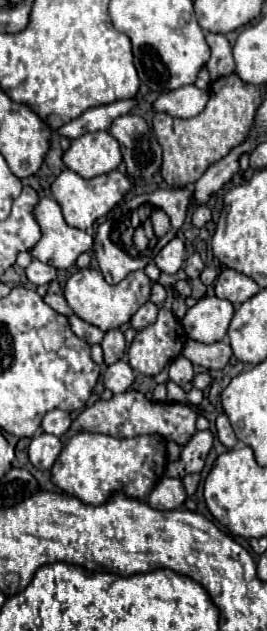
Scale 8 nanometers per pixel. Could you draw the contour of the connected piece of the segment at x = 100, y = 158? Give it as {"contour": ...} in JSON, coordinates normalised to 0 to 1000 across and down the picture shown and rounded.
{"contour":[[[408,208],[326,211],[266,223],[258,239],[236,246],[251,268],[296,274],[311,284],[348,284],[363,277],[438,268],[461,255],[446,227],[408,214]]]}

